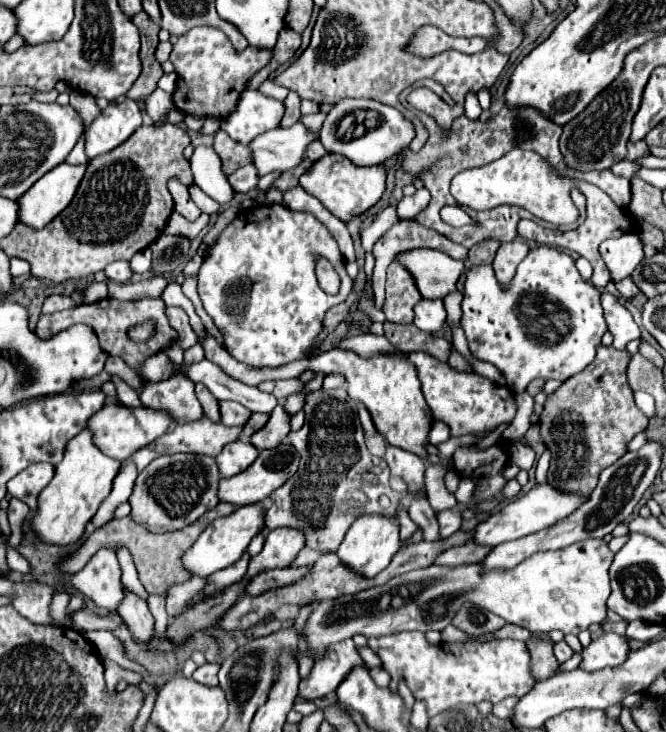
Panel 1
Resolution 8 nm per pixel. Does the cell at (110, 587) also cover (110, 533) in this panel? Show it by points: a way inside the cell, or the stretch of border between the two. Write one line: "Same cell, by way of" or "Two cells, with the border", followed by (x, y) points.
Two cells, with the border (71, 574), (81, 571), (84, 565), (103, 546), (110, 546), (116, 551)

